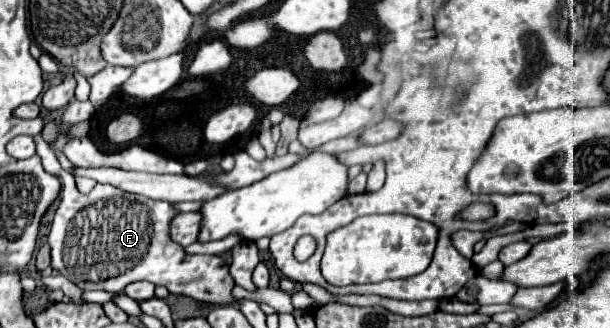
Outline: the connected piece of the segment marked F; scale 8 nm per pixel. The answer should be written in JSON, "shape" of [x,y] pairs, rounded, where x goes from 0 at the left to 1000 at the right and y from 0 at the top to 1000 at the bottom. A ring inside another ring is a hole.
{"shape":[[[67,405],[56,430],[72,515],[100,543],[103,561],[97,634],[80,707],[87,823],[97,823],[133,884],[198,890],[211,860],[241,854],[270,872],[280,896],[310,902],[330,921],[382,921],[379,884],[385,860],[375,835],[375,799],[366,780],[307,774],[300,750],[280,732],[277,689],[293,646],[277,616],[211,591],[179,561],[159,561],[146,591],[133,591],[123,567],[123,543],[100,509]]]}

